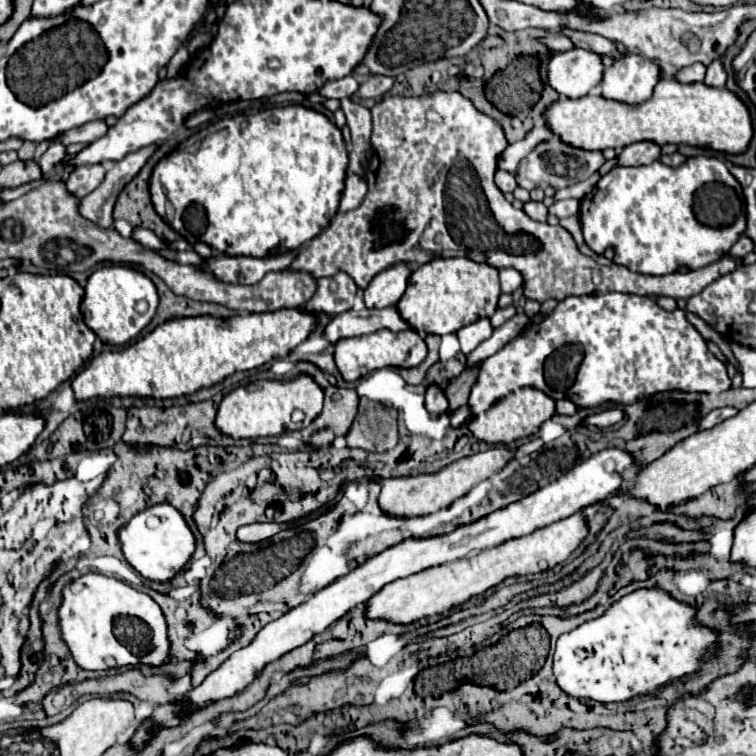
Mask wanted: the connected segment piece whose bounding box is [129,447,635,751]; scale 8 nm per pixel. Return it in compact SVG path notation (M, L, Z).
M617 447L603 449L603 451L583 459L575 467L571 467L571 471L561 475L557 481L541 487L539 491L531 493L529 497L525 497L517 503L511 503L511 505L483 517L477 523L457 527L453 533L441 535L441 537L429 537L429 539L413 539L411 537L411 539L405 539L403 543L399 543L395 547L389 547L387 551L367 559L355 571L335 579L325 589L311 595L305 603L293 607L283 617L267 623L247 647L235 651L225 663L221 663L213 673L209 673L205 677L205 681L199 687L195 687L193 691L189 691L181 701L159 705L153 711L151 717L147 717L145 721L141 721L137 725L133 737L129 739L129 747L135 749L135 751L143 751L153 733L179 725L189 715L189 711L203 709L209 703L215 703L215 701L221 701L225 697L233 697L233 695L241 693L265 669L265 665L269 665L271 661L281 659L285 653L309 643L317 633L325 631L331 623L335 623L337 619L347 615L353 607L365 603L369 597L373 597L387 583L391 583L395 579L401 579L401 577L409 577L409 575L419 573L419 571L429 569L429 567L437 567L437 565L443 565L443 563L453 563L455 559L463 559L467 555L497 547L505 541L529 535L535 529L541 529L541 527L547 527L547 525L551 525L559 519L571 517L573 513L611 497L621 485L621 471L633 469L633 465L635 465L635 457L629 451L617 449Z

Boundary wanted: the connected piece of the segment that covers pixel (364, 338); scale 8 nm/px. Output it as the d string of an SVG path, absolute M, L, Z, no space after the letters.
M379 329L371 335L361 335L361 337L351 337L351 339L341 339L335 345L335 365L339 369L339 373L343 375L343 379L347 383L355 383L359 377L367 375L369 371L375 369L383 369L383 367L417 367L425 357L427 357L427 345L425 341L411 329L407 331L387 331L387 329Z

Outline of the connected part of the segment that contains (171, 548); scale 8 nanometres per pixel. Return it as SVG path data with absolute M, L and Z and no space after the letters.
M169 503L153 505L147 511L139 511L135 517L131 517L119 529L119 543L125 561L145 579L159 583L171 581L195 551L195 539L189 525L185 523L183 515Z

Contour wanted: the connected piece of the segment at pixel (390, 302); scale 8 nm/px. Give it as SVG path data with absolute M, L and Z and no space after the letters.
M397 263L385 271L381 271L365 289L363 301L365 307L371 309L385 309L397 305L401 295L407 289L411 269L407 263Z

